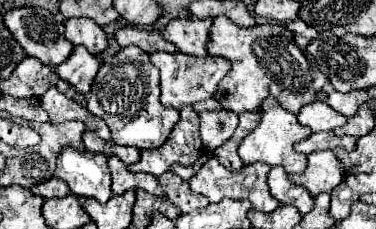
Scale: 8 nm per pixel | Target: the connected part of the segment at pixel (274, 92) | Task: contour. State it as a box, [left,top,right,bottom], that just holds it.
[207,16,329,114]

